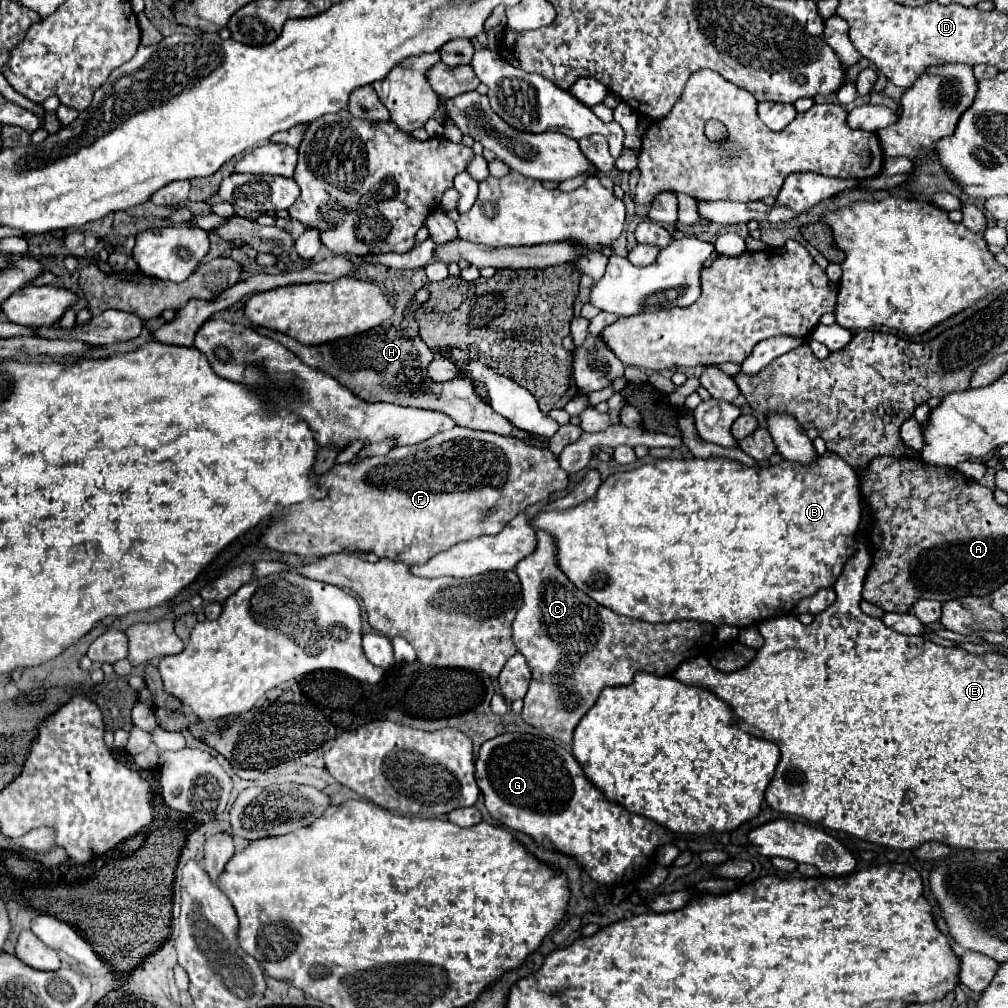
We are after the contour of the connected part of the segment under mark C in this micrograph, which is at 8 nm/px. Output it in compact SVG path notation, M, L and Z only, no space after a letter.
M537 531L537 549L529 559L517 563L515 571L523 587L523 605L513 621L513 643L521 655L525 655L531 667L531 683L525 695L521 717L527 725L543 731L551 739L559 739L565 745L573 743L573 729L581 717L595 705L603 687L627 685L637 671L649 671L655 675L673 675L685 659L697 657L715 639L715 627L699 621L671 621L671 623L647 623L631 617L617 615L607 607L595 603L589 595L579 591L557 563L555 537Z

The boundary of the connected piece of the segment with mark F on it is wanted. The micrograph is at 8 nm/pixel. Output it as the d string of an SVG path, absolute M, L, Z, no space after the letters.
M453 427L447 433L439 433L423 443L415 443L415 445L403 445L399 449L389 451L383 457L365 457L361 461L355 463L345 463L345 465L335 465L329 473L325 473L323 477L315 477L317 483L327 487L327 497L325 499L317 499L317 501L303 501L295 507L283 509L275 515L283 515L281 519L277 519L261 537L261 541L281 553L295 553L301 557L313 557L313 553L321 553L321 551L329 551L329 553L337 553L337 551L347 551L347 553L403 553L403 559L431 559L441 551L447 551L449 547L461 543L461 541L469 541L481 535L497 535L519 511L527 509L529 505L543 501L549 497L549 493L561 491L565 489L565 471L561 469L557 457L549 451L549 449L539 449L539 447L531 447L527 445L523 439L515 439L515 437L505 437L505 435L497 435L491 431L477 431L477 429L469 429L469 427Z

